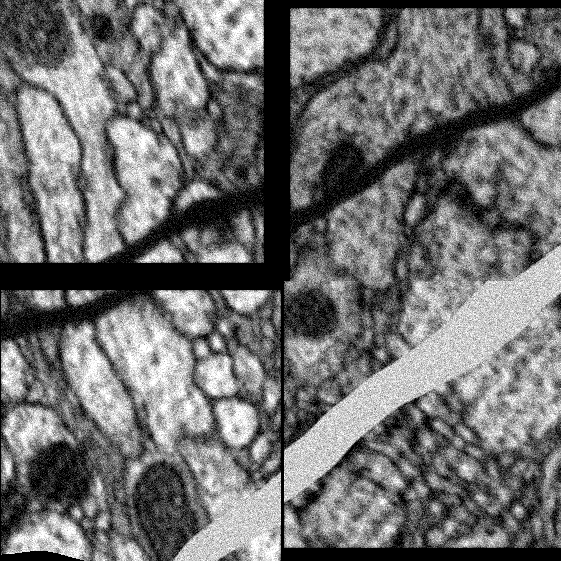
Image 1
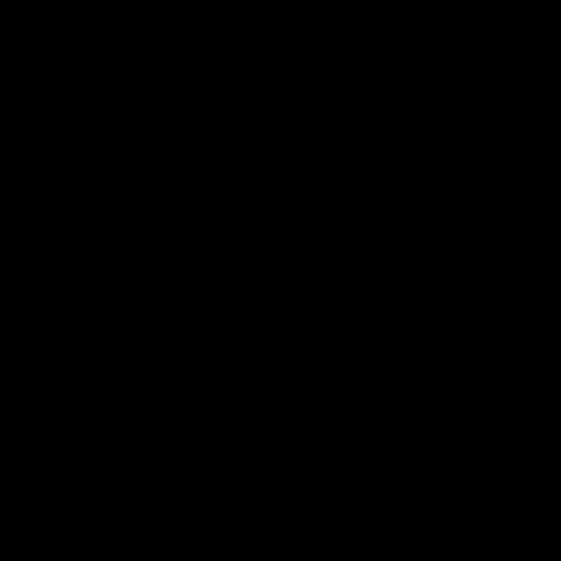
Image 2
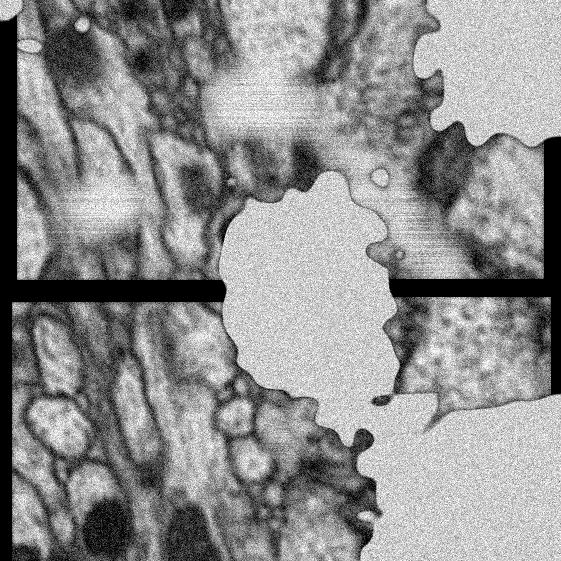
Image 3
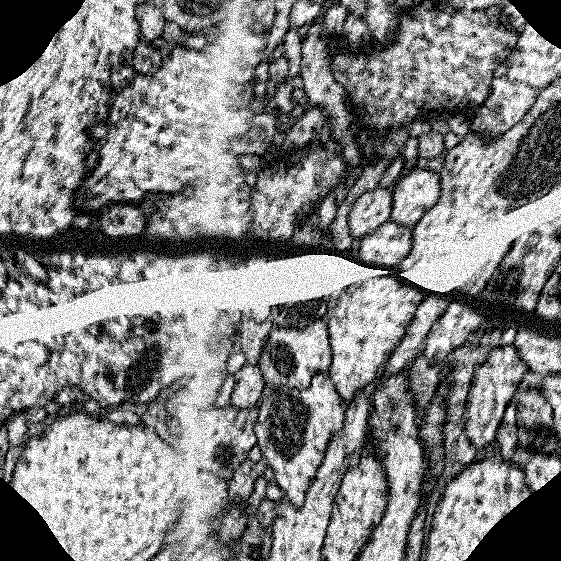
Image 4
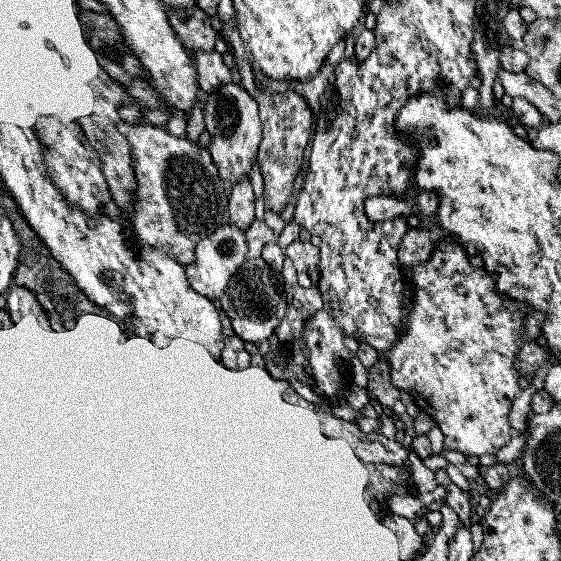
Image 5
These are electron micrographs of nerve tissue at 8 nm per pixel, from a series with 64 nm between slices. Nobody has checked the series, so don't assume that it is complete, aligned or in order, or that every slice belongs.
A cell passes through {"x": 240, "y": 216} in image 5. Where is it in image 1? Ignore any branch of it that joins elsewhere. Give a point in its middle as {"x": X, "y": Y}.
{"x": 198, "y": 130}

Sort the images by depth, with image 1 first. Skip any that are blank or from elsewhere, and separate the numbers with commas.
1, 3, 4, 5

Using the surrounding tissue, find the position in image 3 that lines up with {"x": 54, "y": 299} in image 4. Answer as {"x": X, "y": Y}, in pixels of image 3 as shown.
{"x": 367, "y": 117}

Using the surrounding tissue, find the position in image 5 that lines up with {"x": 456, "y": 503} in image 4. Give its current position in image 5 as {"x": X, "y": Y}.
{"x": 3, "y": 242}

